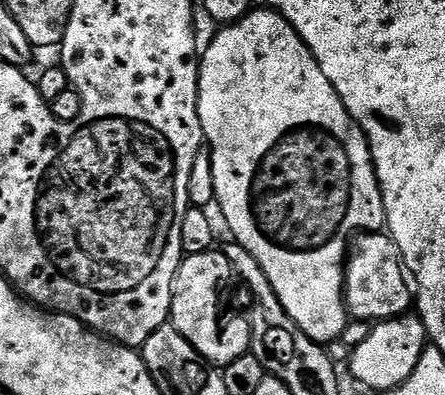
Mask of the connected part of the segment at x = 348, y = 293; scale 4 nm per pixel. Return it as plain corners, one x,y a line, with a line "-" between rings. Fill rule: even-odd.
368,232
355,237
346,260
344,303
348,305
348,314
353,321
369,322
392,320
405,315
413,307
414,288
398,246
391,236

